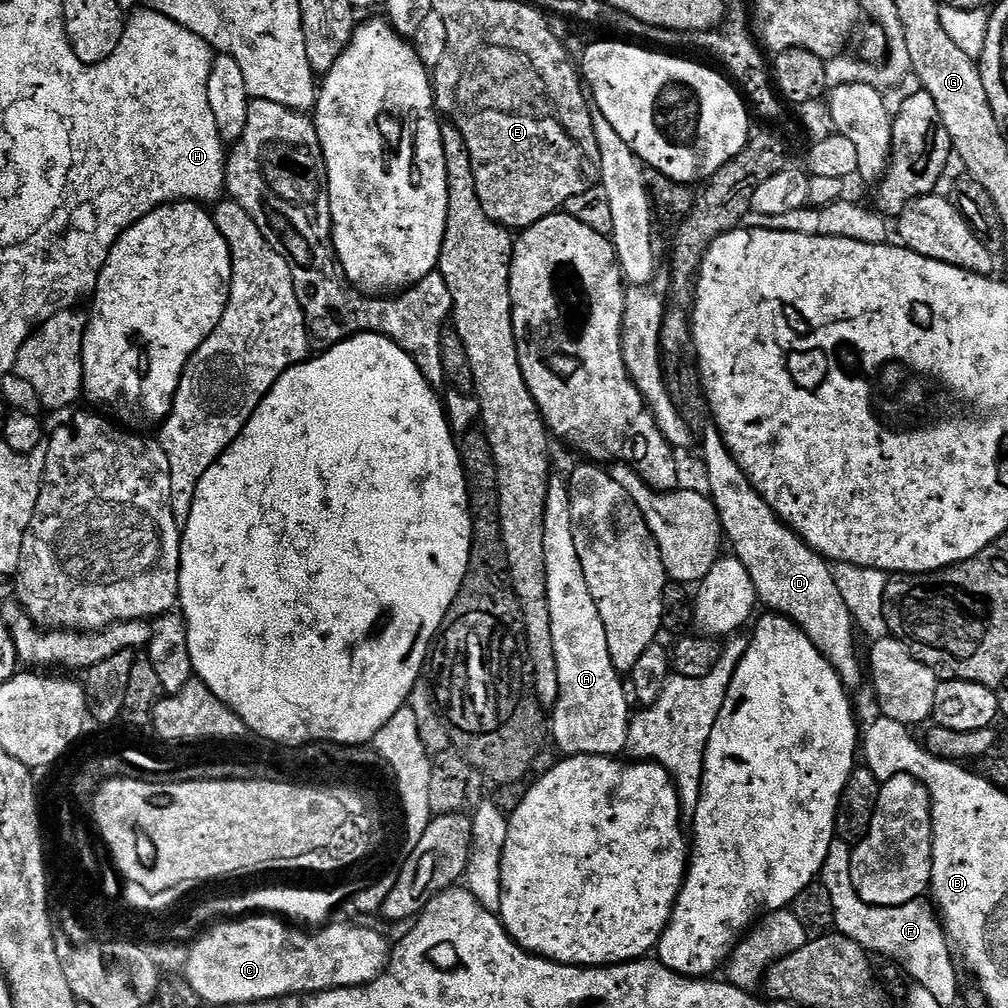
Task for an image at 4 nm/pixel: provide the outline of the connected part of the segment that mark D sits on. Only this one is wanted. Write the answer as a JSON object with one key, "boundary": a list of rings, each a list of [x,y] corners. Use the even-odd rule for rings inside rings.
{"boundary":[[[708,426],[704,432],[704,472],[708,475],[707,495],[720,515],[723,535],[732,543],[731,551],[746,566],[754,582],[756,599],[769,613],[792,620],[818,646],[818,650],[834,666],[840,681],[849,690],[865,683],[866,672],[860,669],[856,657],[856,640],[850,610],[838,594],[829,561],[821,558],[805,544],[783,520],[776,517],[772,507],[752,489],[744,471],[724,444],[720,432]]]}

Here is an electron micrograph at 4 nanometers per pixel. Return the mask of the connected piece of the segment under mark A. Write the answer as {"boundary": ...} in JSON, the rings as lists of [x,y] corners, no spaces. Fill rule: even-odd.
{"boundary":[[[556,478],[549,479],[548,493],[546,494],[546,510],[544,511],[544,546],[546,548],[546,594],[548,595],[548,601],[550,602],[550,638],[554,638],[554,658],[558,662],[558,702],[555,708],[550,712],[550,736],[556,739],[558,747],[564,751],[564,754],[568,756],[610,756],[613,758],[619,757],[624,752],[624,747],[628,741],[628,725],[630,723],[630,711],[628,712],[628,700],[630,704],[630,696],[626,691],[626,684],[622,681],[621,673],[617,672],[616,667],[610,662],[610,646],[606,646],[606,626],[602,626],[602,618],[598,614],[598,606],[594,606],[594,598],[590,598],[590,586],[586,586],[586,574],[582,574],[582,562],[578,562],[578,550],[574,550],[574,530],[572,529],[572,519],[570,518],[570,494],[568,493],[567,483],[563,479],[556,480]]]}

